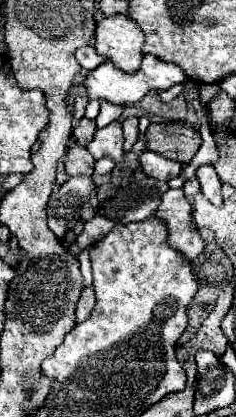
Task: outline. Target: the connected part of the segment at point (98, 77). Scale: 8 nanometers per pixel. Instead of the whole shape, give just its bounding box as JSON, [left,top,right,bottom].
[85,54,187,120]

